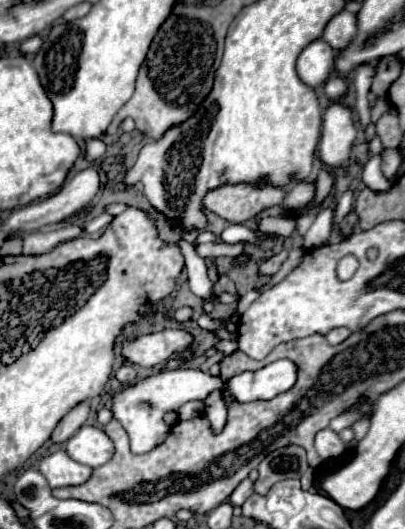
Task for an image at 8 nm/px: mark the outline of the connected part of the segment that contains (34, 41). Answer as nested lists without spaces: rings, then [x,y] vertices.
[[[31,36],[31,38],[27,38],[27,40],[23,40],[21,42],[21,46],[19,46],[19,52],[21,54],[35,54],[39,48],[41,48],[41,36]]]

